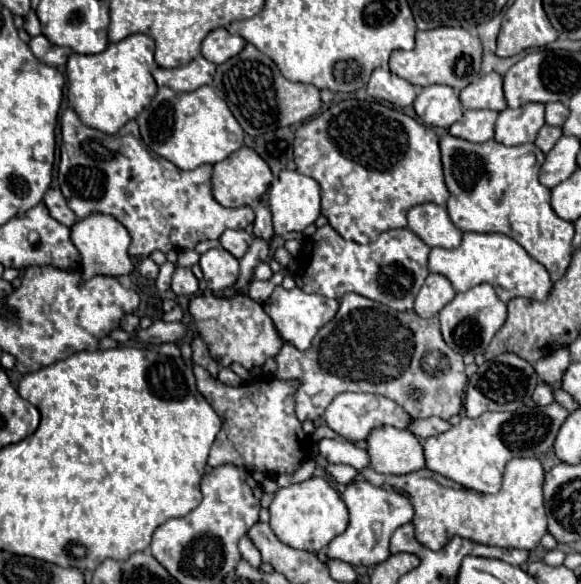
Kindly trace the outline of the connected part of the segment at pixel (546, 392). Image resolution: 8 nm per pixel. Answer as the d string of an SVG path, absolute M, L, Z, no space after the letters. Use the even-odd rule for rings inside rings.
M539 383L531 397L537 405L549 405L553 401L553 389L547 383Z

